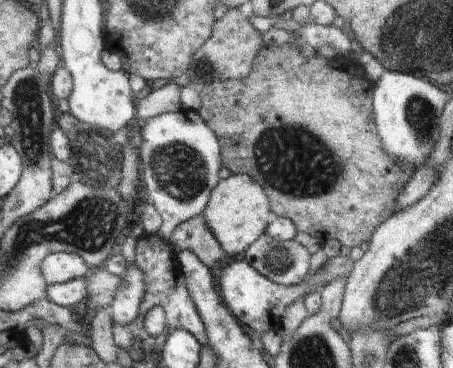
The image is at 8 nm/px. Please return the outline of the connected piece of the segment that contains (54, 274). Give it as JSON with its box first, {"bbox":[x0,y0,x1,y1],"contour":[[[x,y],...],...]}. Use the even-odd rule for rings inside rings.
{"bbox":[39,252,88,286],"contour":[[[67,252],[48,254],[39,267],[47,286],[74,281],[80,276],[86,276],[86,272],[88,272],[86,262],[78,254]]]}

